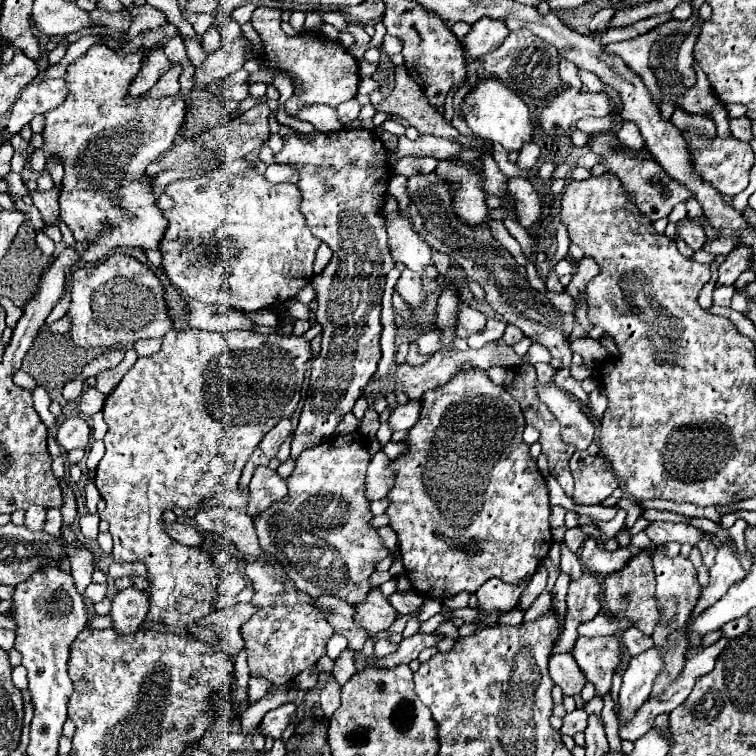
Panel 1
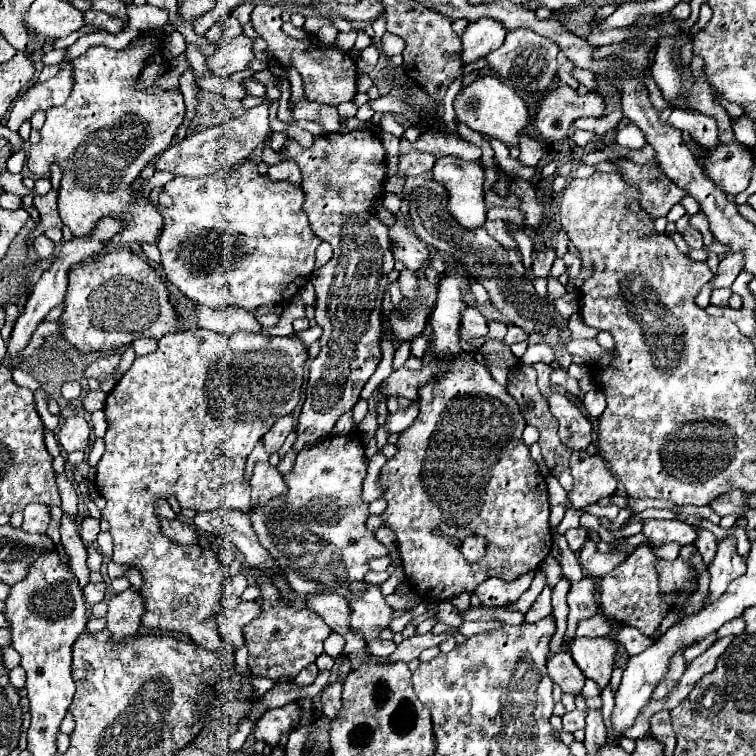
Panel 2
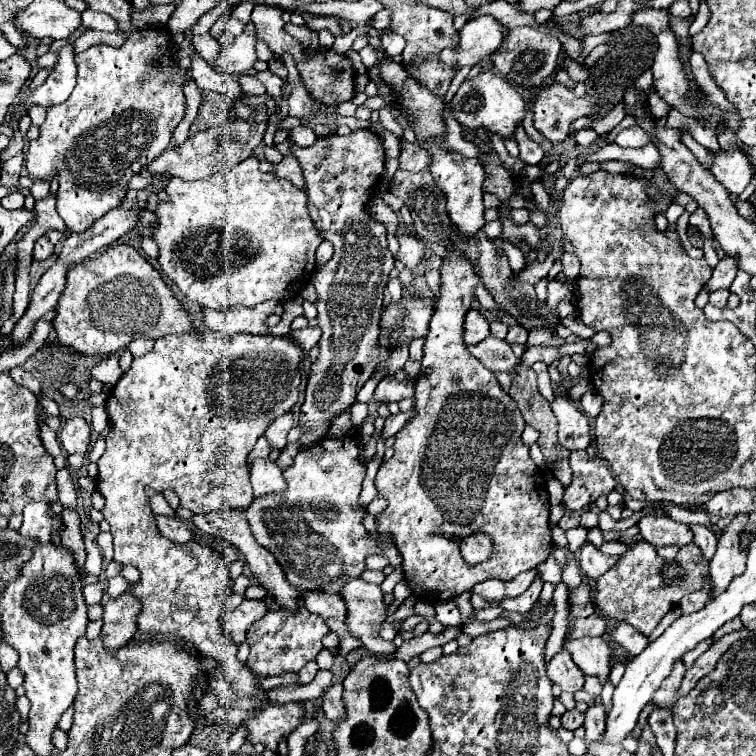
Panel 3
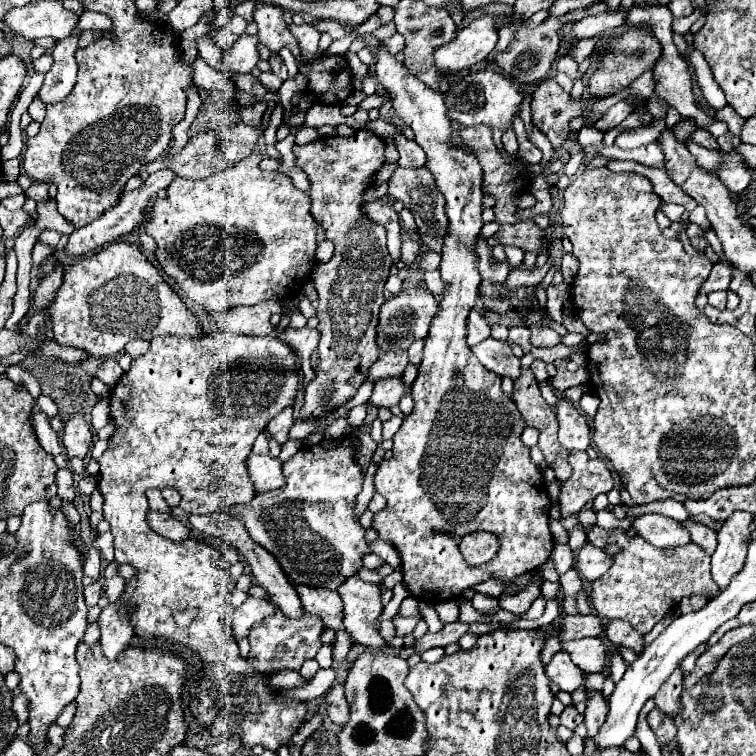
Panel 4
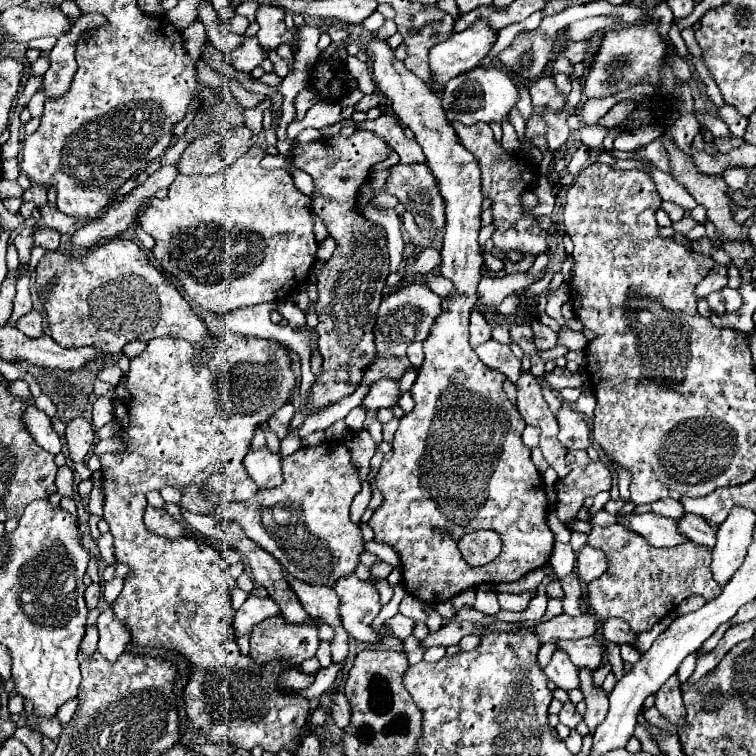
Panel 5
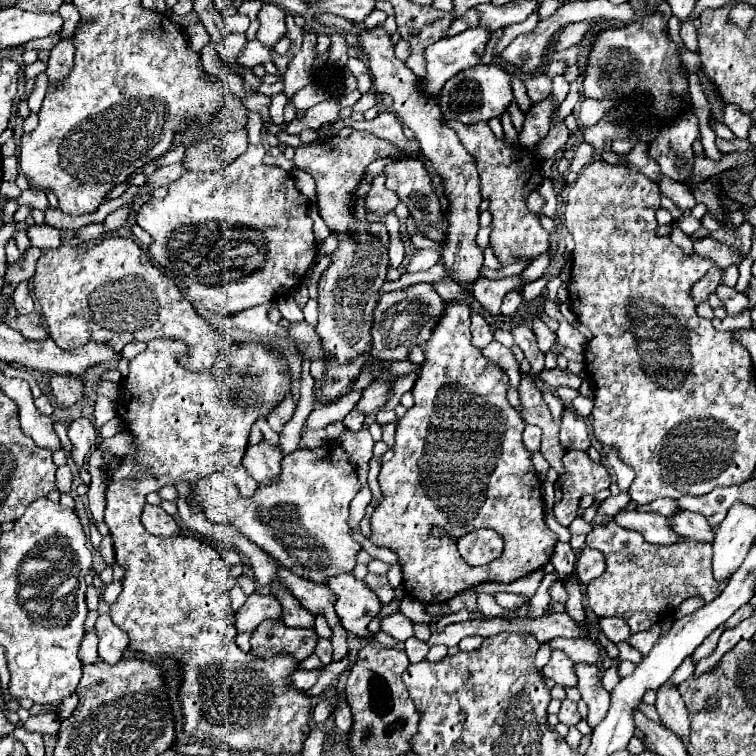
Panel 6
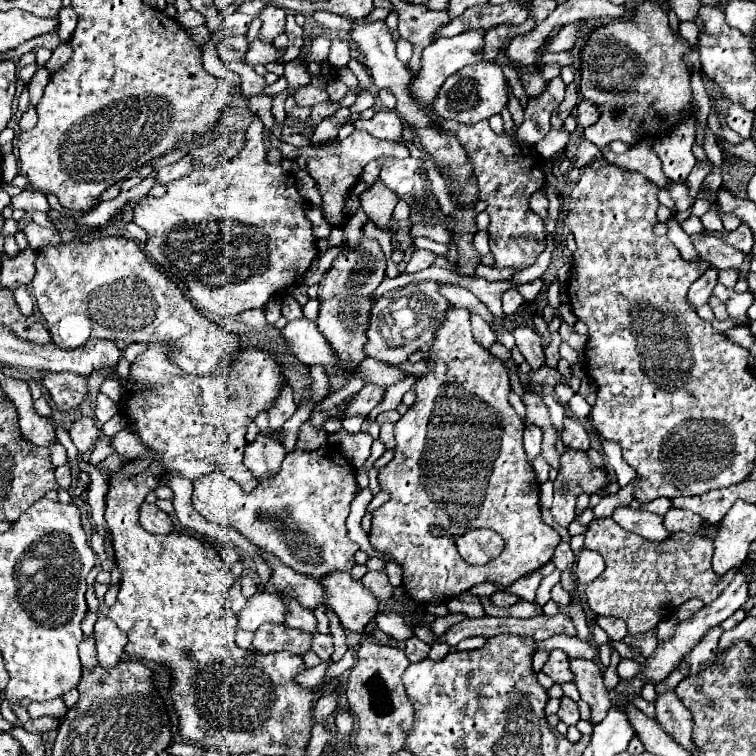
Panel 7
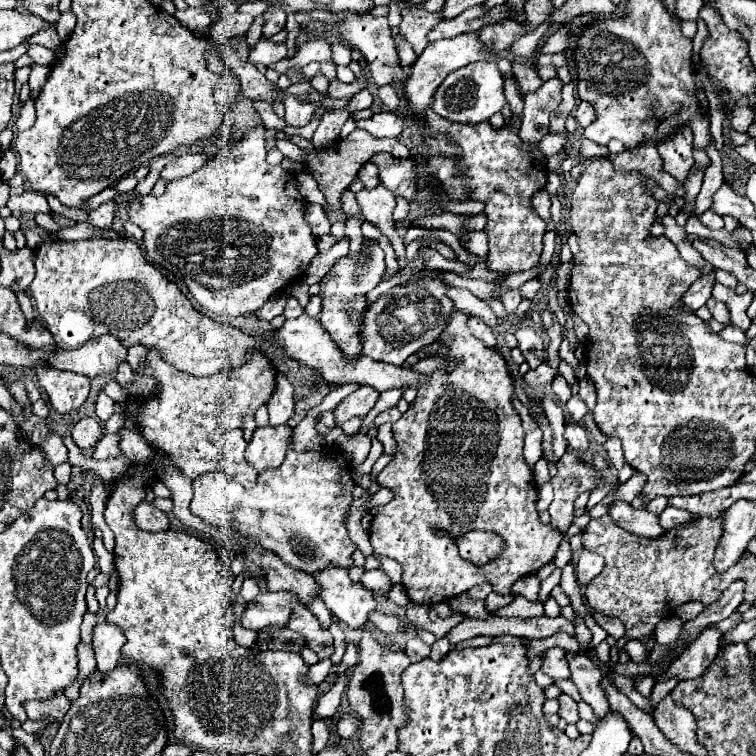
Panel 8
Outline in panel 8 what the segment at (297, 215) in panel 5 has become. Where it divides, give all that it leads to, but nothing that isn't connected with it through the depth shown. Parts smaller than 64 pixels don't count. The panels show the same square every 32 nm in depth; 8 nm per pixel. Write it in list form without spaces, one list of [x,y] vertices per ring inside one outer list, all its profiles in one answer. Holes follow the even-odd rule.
[[[264,128],[250,130],[248,138],[240,140],[232,152],[216,156],[212,164],[168,182],[162,196],[154,196],[152,192],[136,196],[128,204],[128,218],[142,228],[146,256],[164,276],[172,274],[174,280],[180,280],[190,298],[208,312],[230,318],[256,312],[276,290],[296,282],[318,254],[316,238],[304,222],[296,176],[290,172],[284,176],[280,166],[266,164]]]

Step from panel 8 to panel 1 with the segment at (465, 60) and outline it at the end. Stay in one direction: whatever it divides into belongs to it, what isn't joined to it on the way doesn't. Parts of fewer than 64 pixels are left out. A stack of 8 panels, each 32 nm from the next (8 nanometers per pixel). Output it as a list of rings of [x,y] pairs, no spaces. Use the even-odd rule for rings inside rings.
[[[480,18],[476,24],[470,26],[470,32],[462,38],[466,62],[478,60],[480,56],[496,50],[504,42],[508,32],[510,30],[506,28],[506,24],[502,20]]]

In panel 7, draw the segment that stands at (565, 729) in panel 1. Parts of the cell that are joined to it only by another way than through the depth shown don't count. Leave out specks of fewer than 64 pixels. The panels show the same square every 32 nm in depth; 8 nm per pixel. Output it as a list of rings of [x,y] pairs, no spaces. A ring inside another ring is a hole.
[[[562,696],[562,698],[560,698],[560,710],[558,710],[558,716],[560,716],[560,720],[566,722],[568,726],[570,726],[570,724],[576,724],[576,722],[580,720],[576,702],[574,702],[572,698],[568,698],[568,696]]]

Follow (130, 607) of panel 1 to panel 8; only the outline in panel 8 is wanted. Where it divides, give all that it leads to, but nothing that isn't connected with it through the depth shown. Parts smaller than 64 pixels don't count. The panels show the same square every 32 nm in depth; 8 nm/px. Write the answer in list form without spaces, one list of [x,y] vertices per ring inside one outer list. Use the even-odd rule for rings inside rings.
[[[98,622],[94,626],[92,648],[94,648],[96,664],[98,664],[96,672],[106,674],[112,668],[116,668],[116,664],[120,660],[120,648],[122,648],[122,644],[124,644],[124,634],[114,624]]]

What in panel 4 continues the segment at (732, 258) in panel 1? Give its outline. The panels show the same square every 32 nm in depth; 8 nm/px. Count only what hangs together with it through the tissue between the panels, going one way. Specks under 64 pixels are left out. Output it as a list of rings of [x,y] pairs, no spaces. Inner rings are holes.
[[[716,262],[708,280],[704,280],[704,284],[700,286],[698,294],[710,294],[714,290],[726,290],[732,278],[732,264],[730,262]]]

